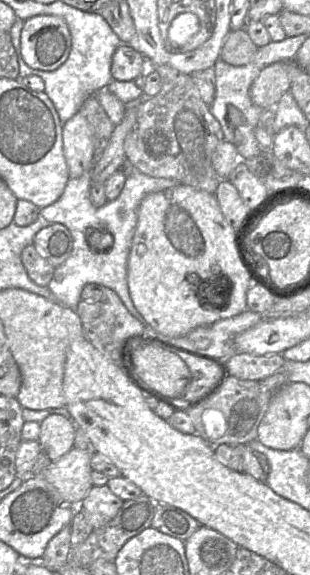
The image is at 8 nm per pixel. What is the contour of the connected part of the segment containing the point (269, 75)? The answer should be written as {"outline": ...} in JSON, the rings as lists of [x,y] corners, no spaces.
{"outline":[[[279,61],[261,70],[249,94],[256,106],[266,109],[274,107],[289,89],[288,62]]]}

